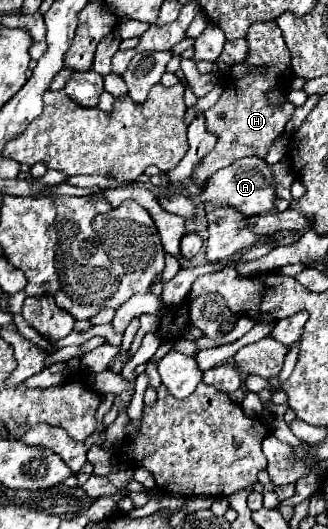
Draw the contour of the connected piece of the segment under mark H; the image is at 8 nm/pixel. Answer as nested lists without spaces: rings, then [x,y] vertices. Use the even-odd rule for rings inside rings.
[[[274,20],[254,22],[248,28],[246,42],[248,42],[248,54],[242,64],[252,68],[252,72],[246,72],[240,78],[234,78],[232,72],[226,74],[222,80],[224,92],[222,92],[220,100],[210,110],[202,112],[206,130],[216,134],[218,140],[216,140],[216,146],[212,148],[212,152],[208,156],[204,156],[202,162],[194,168],[192,182],[196,188],[202,188],[214,172],[230,166],[232,162],[236,162],[242,156],[266,158],[270,146],[284,132],[284,126],[296,108],[292,102],[288,102],[288,98],[284,98],[278,106],[272,106],[272,102],[268,102],[270,90],[276,90],[276,88],[284,90],[290,86],[290,80],[286,80],[288,68],[290,68],[290,54],[288,54],[288,48],[284,44],[278,24]],[[258,68],[266,68],[266,70],[258,72]]]

